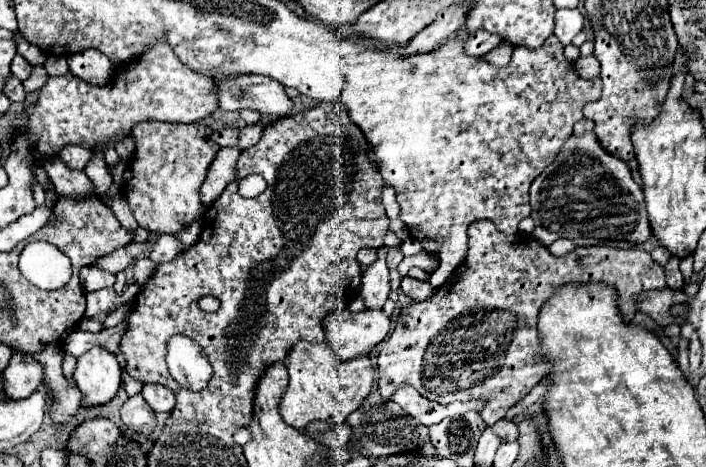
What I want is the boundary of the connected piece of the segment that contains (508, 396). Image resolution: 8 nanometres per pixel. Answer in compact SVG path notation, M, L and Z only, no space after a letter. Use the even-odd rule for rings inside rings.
M488 219L474 221L470 227L470 249L464 263L448 277L448 281L436 291L430 301L412 303L400 309L400 317L394 333L386 341L384 349L378 355L378 389L382 401L392 401L394 391L400 385L414 385L414 389L436 403L448 405L452 401L468 401L476 397L488 397L488 405L482 409L482 419L486 425L494 425L504 419L506 411L522 399L530 389L550 373L550 361L542 357L540 351L540 333L538 333L538 315L544 303L564 285L582 285L582 283L604 283L618 291L618 309L624 323L634 319L634 295L650 289L666 287L665 272L658 263L652 261L650 253L642 249L612 249L612 247L576 247L564 257L556 257L540 241L534 241L532 235L516 233L504 235ZM478 311L510 311L510 321L478 321Z

